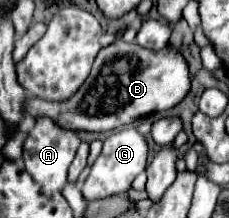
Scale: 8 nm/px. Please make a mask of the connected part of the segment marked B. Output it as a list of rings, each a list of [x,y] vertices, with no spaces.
[[[115,40],[113,44],[101,48],[93,62],[93,70],[77,96],[65,104],[53,104],[47,100],[27,98],[25,112],[31,116],[49,116],[57,124],[69,130],[87,132],[109,132],[133,124],[155,112],[165,112],[177,106],[191,90],[191,74],[185,56],[173,48],[147,50],[137,42]]]

